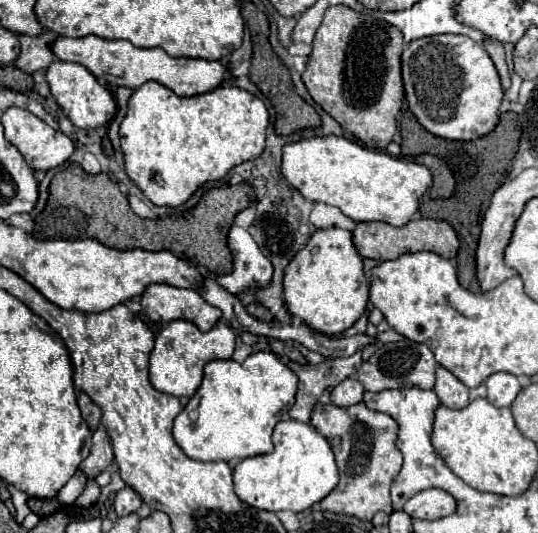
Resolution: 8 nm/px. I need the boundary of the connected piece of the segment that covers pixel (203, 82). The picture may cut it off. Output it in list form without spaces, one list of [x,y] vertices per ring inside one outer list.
[[[95,35],[89,37],[79,37],[79,39],[69,39],[69,37],[59,37],[53,43],[53,53],[61,61],[71,61],[87,67],[97,79],[117,85],[117,87],[129,87],[129,89],[139,89],[147,81],[157,81],[171,89],[179,97],[195,97],[209,93],[217,89],[221,83],[233,83],[233,73],[227,65],[221,61],[205,61],[205,59],[185,59],[185,57],[169,57],[161,47],[153,49],[141,49],[131,45],[129,41],[107,41]]]

